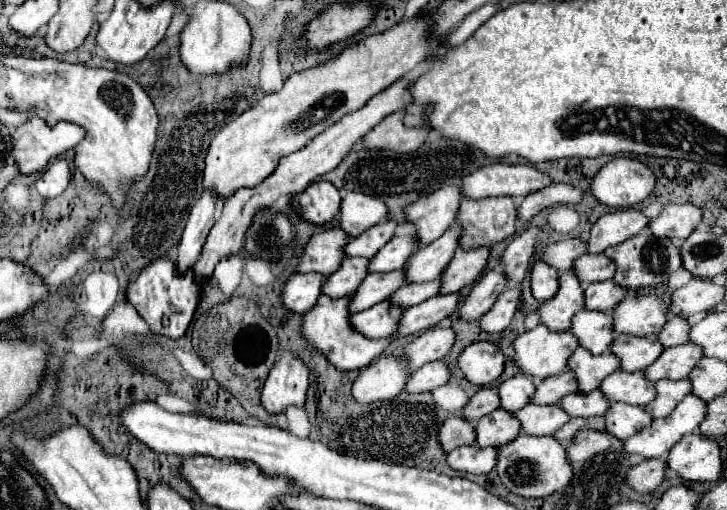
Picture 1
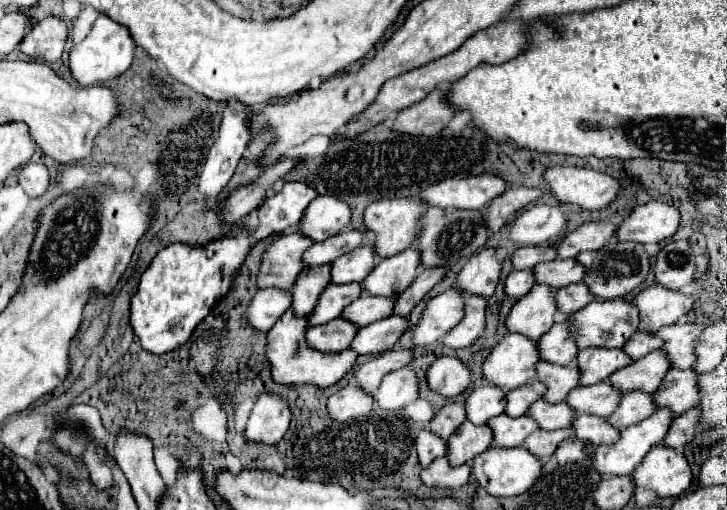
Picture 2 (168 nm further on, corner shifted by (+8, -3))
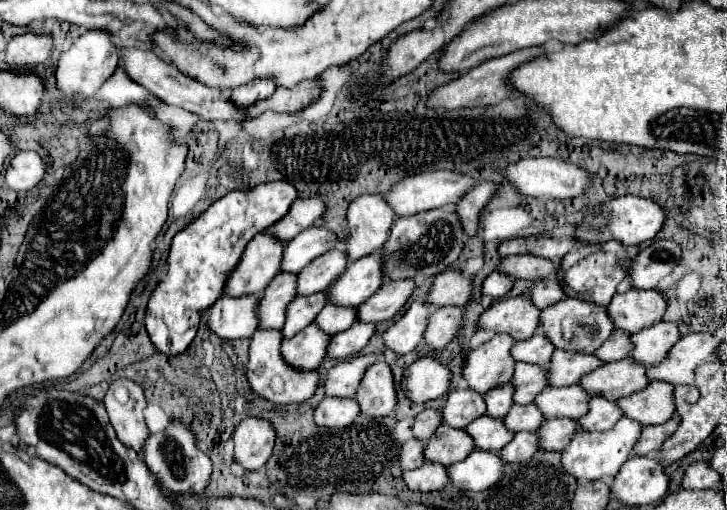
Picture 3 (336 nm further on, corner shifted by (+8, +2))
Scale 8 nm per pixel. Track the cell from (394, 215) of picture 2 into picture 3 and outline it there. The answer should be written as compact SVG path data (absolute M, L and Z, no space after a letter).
M364 195L352 201L346 221L350 233L346 255L350 261L356 261L382 249L394 223L394 211L382 195Z

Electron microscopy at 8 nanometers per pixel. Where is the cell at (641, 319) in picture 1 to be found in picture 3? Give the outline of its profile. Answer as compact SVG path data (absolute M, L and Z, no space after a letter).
M564 299L552 307L546 307L540 311L540 323L538 329L544 333L544 337L556 347L564 351L578 351L578 353L594 353L606 337L612 333L614 325L608 319L606 307L596 307L580 299Z

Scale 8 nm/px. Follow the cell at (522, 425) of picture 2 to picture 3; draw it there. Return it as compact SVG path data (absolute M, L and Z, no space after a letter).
M486 415L466 425L464 431L474 439L476 449L486 449L490 453L498 453L514 437L514 433L508 431L500 419L492 419Z

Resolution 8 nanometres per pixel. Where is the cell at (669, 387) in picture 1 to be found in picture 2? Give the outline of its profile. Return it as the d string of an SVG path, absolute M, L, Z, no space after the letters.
M640 390L624 394L618 410L608 416L608 422L620 430L626 426L632 426L656 412L656 406L652 406L652 394L644 394Z

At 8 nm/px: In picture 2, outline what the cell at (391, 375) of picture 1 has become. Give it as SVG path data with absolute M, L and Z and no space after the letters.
M346 384L344 388L340 388L336 394L328 398L330 416L338 422L364 416L372 410L372 406L374 406L372 394L364 394L356 384Z

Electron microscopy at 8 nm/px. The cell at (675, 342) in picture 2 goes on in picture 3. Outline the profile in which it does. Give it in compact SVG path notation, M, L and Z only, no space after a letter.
M656 323L652 327L646 327L634 335L630 335L632 351L628 353L628 359L642 363L646 367L658 365L668 351L674 347L674 343L680 339L678 327L674 323Z

